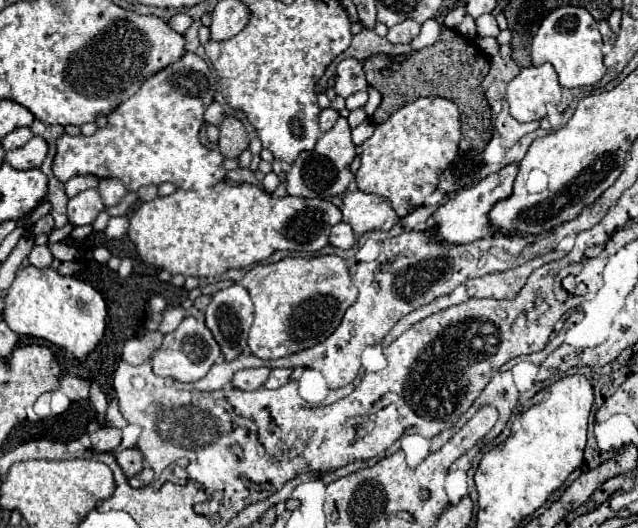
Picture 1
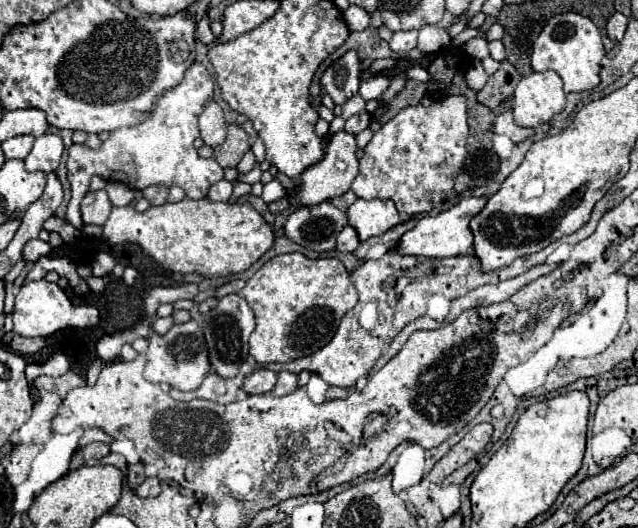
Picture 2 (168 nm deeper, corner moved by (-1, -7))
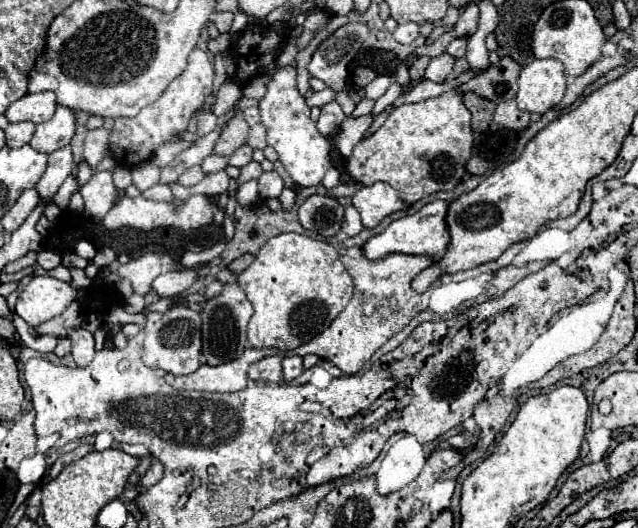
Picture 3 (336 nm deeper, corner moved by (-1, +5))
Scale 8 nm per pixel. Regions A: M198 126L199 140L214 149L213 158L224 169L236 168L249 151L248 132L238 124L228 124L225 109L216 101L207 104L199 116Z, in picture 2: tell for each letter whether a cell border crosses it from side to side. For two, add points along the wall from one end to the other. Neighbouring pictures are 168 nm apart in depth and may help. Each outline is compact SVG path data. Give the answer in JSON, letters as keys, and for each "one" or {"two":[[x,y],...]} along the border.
{"A":{"two":[[228,124],[225,139],[213,148]]}}

